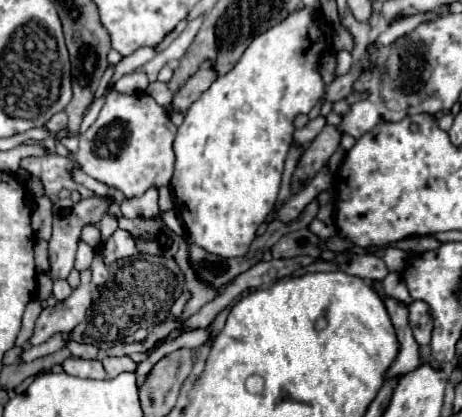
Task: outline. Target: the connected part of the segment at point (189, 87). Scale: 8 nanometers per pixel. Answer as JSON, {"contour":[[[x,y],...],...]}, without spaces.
{"contour":[[[209,65],[201,67],[193,77],[187,79],[187,83],[181,87],[181,91],[173,95],[173,103],[171,103],[171,105],[175,105],[177,109],[181,109],[181,111],[185,113],[187,107],[189,107],[195,99],[199,99],[201,93],[203,93],[215,79],[217,79],[217,73],[215,73]]]}

